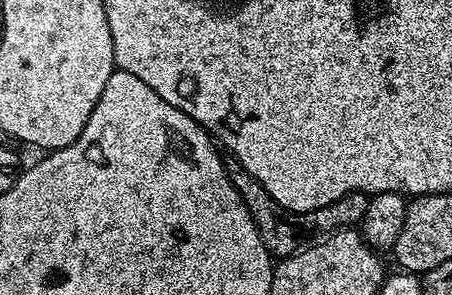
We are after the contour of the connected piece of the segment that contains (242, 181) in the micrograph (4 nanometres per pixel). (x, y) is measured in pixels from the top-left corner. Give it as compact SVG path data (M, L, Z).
M229 160L227 166L230 179L242 195L250 215L256 213L253 218L256 220L256 226L262 235L262 243L268 248L268 252L272 254L273 258L290 257L293 253L298 253L301 249L313 244L317 238L323 239L338 232L339 229L359 226L360 220L366 215L369 199L367 193L351 193L321 209L315 209L309 213L295 213L277 203L264 190L262 183L258 183L258 179L249 175L237 161Z

